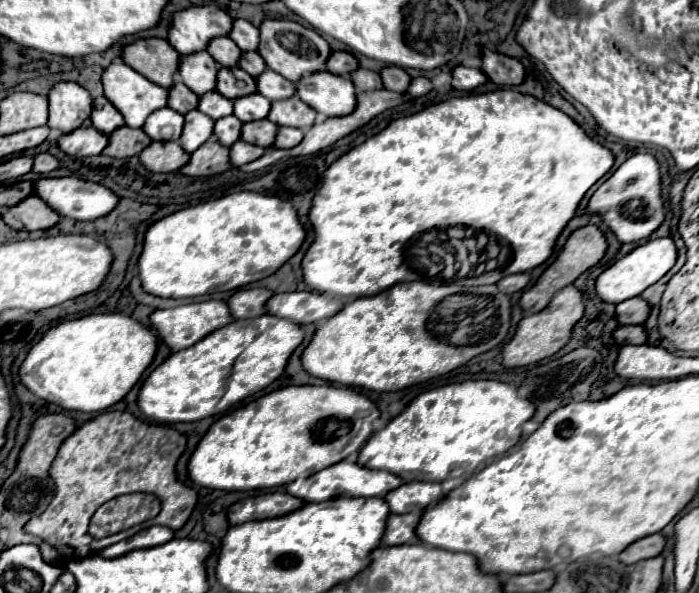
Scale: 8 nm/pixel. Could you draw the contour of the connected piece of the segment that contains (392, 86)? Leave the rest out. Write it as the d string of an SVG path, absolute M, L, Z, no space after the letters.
M388 66L380 72L382 80L384 80L384 88L392 90L392 92L406 92L412 78L406 74L404 68L396 68L396 66Z

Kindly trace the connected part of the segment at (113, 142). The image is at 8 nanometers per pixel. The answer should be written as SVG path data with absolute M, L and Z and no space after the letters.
M122 126L110 134L110 144L104 148L104 154L110 158L130 158L140 154L150 142L152 140L142 130Z

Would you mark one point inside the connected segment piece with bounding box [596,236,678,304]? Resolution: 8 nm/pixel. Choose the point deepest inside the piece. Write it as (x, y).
(630, 276)

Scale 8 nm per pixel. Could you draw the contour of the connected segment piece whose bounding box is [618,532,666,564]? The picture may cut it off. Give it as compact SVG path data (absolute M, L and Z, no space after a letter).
M660 532L652 534L648 538L642 538L642 540L636 540L634 544L630 544L624 552L618 554L618 560L622 564L634 564L634 562L646 560L646 558L658 556L664 550L664 544L666 544L666 538Z

